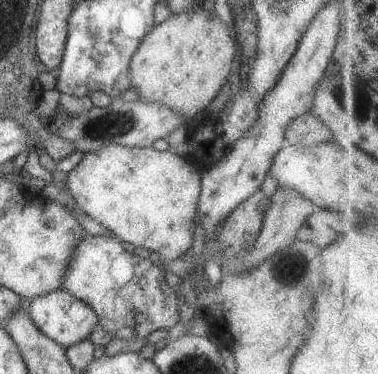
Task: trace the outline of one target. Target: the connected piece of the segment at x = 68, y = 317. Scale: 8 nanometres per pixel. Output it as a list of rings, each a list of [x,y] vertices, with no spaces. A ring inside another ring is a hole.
[[[63,289],[49,291],[47,295],[41,295],[31,300],[29,314],[39,331],[65,349],[83,339],[90,338],[91,333],[98,325],[95,311]]]

